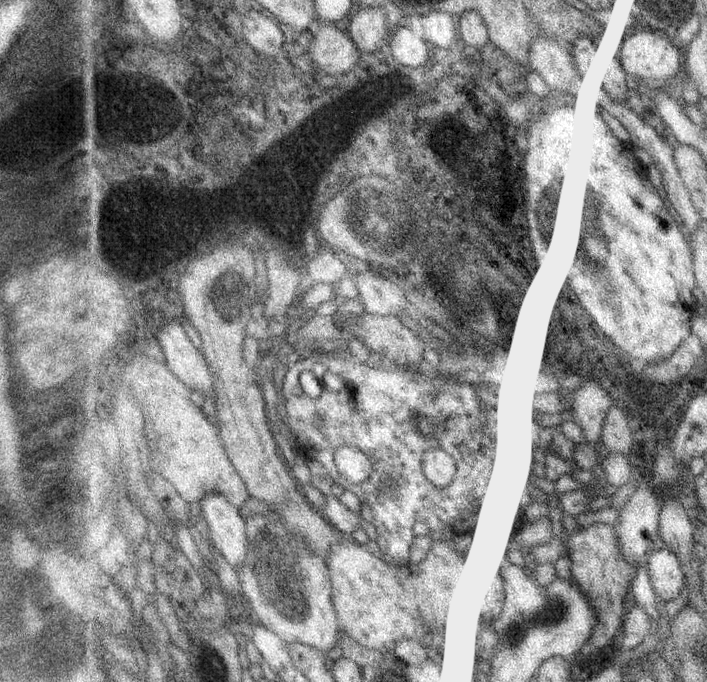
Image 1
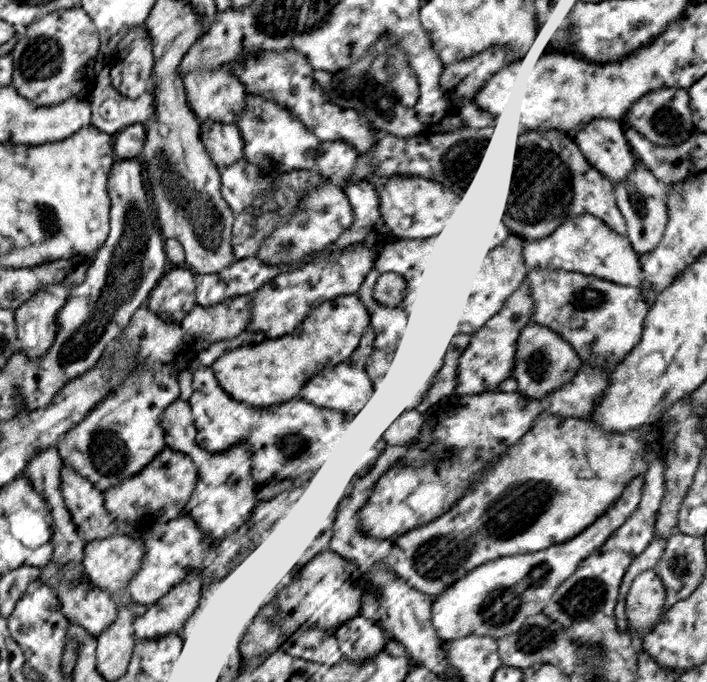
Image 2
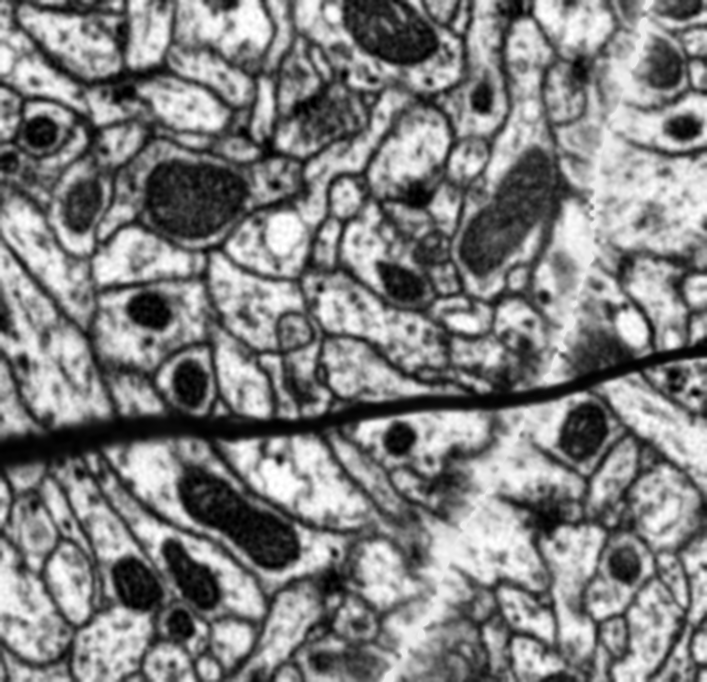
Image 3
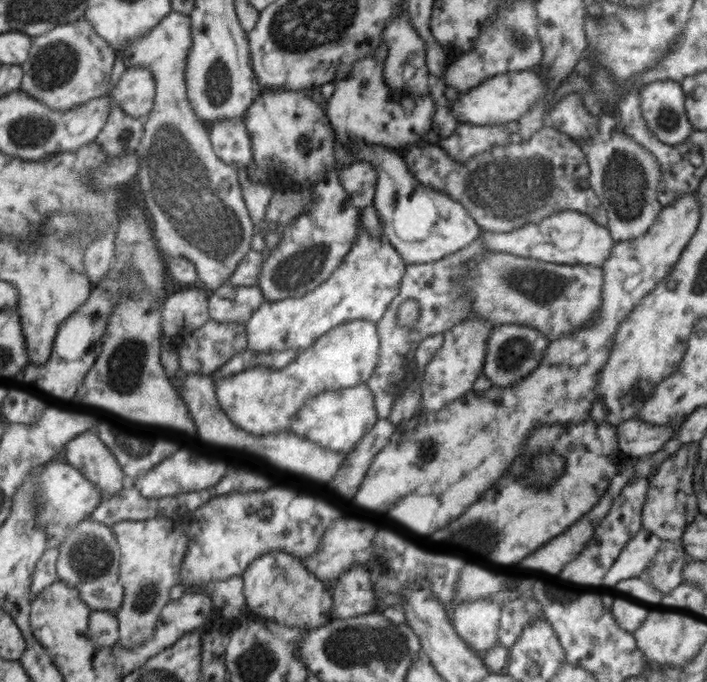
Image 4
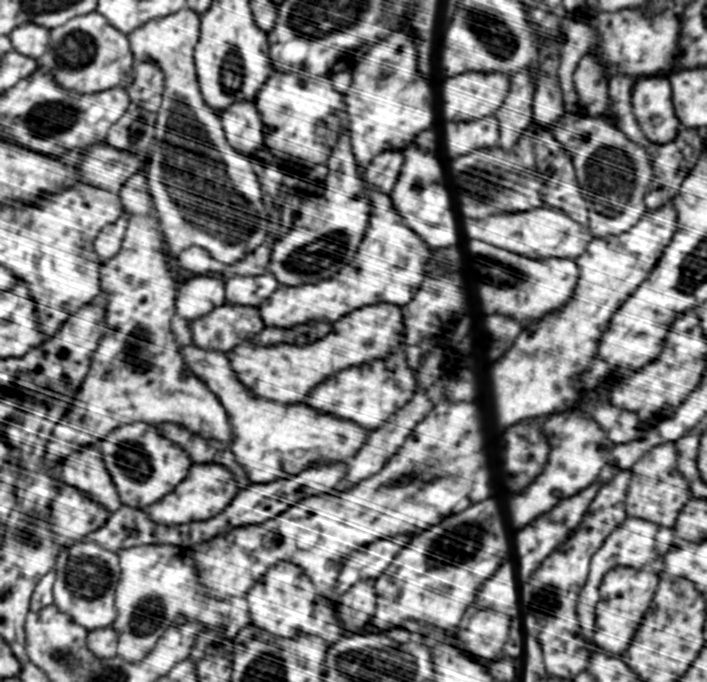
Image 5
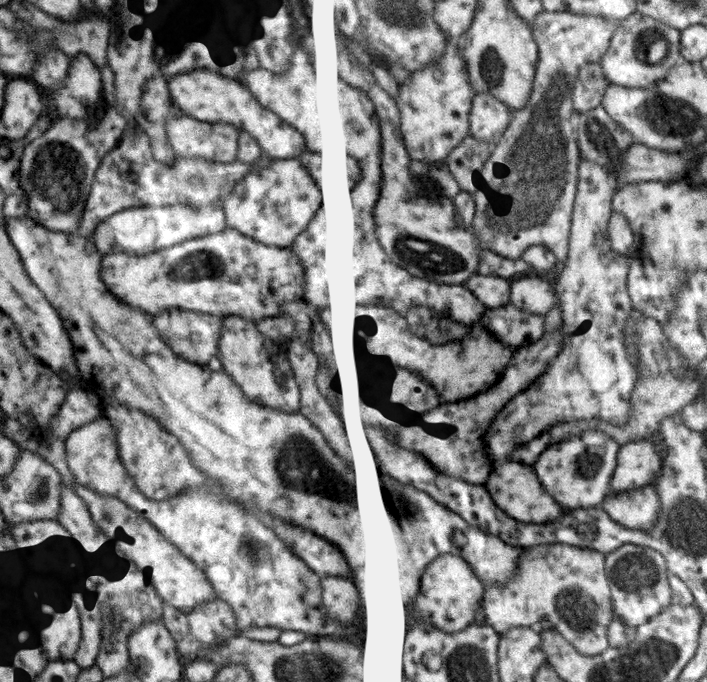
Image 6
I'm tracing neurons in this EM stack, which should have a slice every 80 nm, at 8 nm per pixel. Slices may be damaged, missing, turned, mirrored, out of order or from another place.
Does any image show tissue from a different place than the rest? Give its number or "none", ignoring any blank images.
1

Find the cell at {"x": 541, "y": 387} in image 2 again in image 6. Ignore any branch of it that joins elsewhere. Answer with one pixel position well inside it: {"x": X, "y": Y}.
{"x": 193, "y": 336}

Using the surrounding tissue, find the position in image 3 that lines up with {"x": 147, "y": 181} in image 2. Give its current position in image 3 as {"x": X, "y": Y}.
{"x": 545, "y": 205}

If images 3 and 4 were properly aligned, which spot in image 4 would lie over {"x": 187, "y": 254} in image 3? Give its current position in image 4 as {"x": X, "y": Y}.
{"x": 516, "y": 238}

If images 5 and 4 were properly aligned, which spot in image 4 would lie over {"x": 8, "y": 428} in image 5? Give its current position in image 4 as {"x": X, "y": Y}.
{"x": 9, "y": 408}

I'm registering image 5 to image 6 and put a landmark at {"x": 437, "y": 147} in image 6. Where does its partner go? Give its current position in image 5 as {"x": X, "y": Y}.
{"x": 293, "y": 147}

